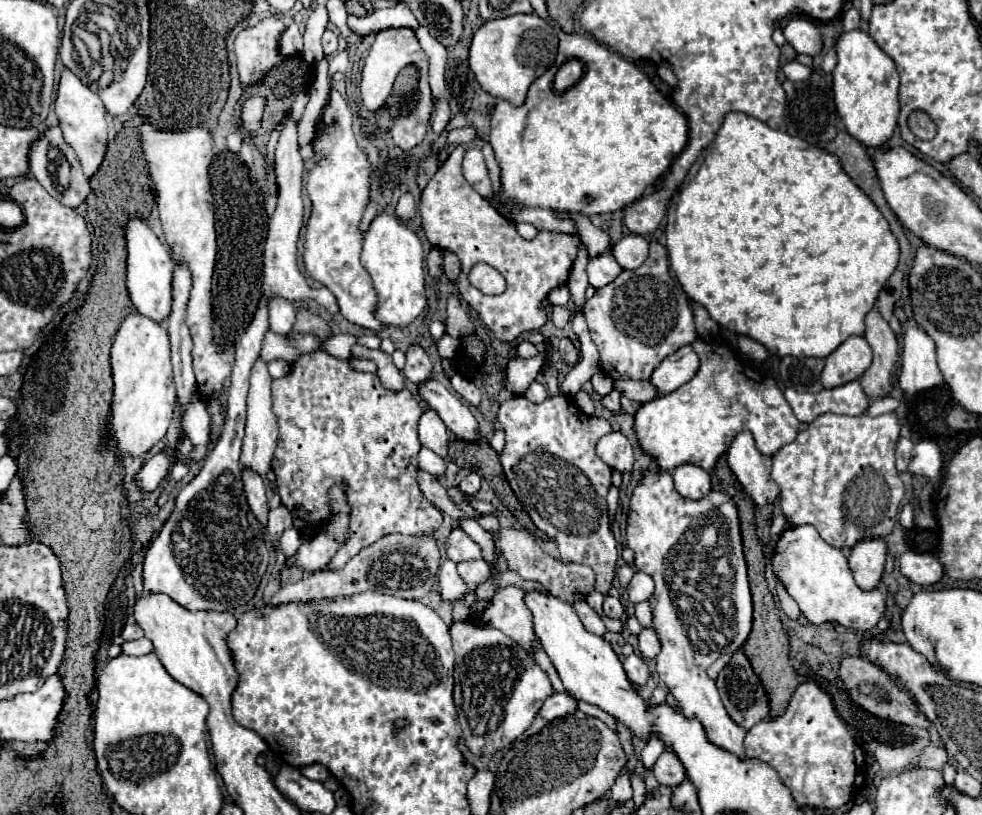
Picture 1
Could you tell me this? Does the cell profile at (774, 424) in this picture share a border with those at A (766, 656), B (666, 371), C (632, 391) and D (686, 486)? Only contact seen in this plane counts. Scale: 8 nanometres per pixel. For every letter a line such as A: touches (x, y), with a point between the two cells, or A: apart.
A: touches (717, 461)
B: touches (691, 377)
C: touches (647, 402)
D: touches (692, 463)

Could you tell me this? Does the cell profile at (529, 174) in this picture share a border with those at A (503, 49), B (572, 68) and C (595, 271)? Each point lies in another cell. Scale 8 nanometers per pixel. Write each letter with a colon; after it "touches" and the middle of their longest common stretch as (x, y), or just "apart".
A: touches (536, 78)
B: touches (572, 84)
C: apart

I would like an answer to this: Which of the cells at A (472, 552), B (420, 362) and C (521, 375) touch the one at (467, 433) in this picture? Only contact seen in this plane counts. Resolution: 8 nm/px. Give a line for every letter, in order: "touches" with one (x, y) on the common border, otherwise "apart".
A: apart
B: touches (424, 380)
C: apart

